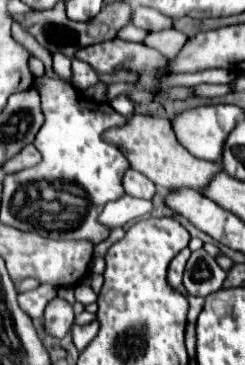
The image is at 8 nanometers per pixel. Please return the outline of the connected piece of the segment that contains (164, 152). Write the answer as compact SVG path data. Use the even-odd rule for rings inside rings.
M133 114L131 120L127 120L123 128L115 128L115 132L107 132L107 140L123 148L123 154L127 156L131 168L145 174L163 192L173 192L181 188L191 188L191 190L201 192L209 186L209 182L219 172L223 172L221 162L201 160L201 158L195 158L191 152L187 152L187 148L179 144L171 122L165 118Z

